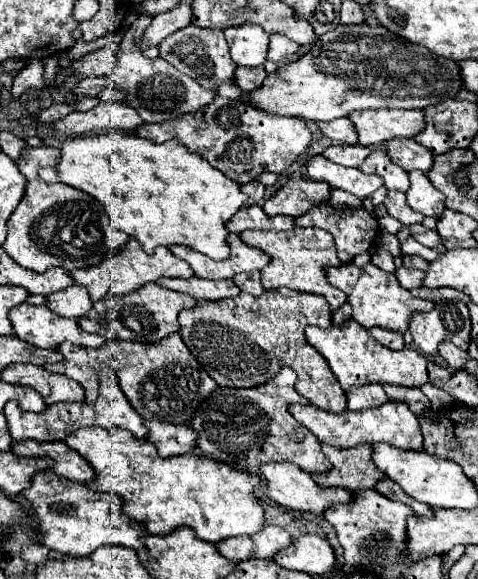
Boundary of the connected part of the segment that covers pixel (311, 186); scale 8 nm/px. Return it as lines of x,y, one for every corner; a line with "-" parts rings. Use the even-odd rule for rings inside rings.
301,169
293,172
290,181
262,205
268,217
274,215
300,217
302,213
310,211
314,205
320,205
322,201
330,201
330,185
304,179
301,174

